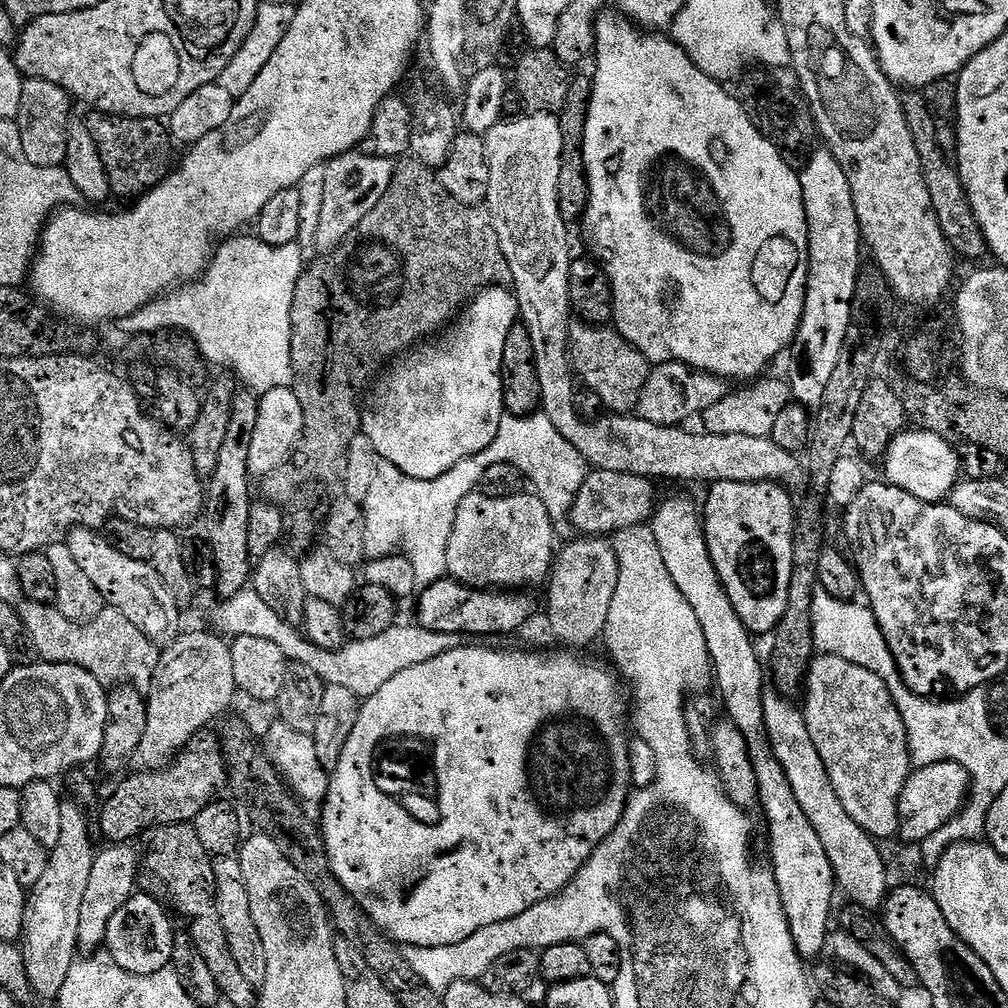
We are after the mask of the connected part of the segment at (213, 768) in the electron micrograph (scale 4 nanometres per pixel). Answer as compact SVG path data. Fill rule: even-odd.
M197 738L185 746L183 753L168 766L171 771L160 775L143 776L140 772L128 777L112 792L112 797L100 812L100 828L106 841L127 845L139 832L155 829L162 824L186 824L202 814L205 803L210 802L214 785L221 781L221 770L215 763L217 741Z

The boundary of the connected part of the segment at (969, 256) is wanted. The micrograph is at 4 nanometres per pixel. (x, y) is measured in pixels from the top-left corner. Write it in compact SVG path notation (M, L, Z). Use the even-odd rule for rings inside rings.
M909 91L903 97L904 117L906 126L910 126L910 134L914 138L914 147L918 150L918 162L922 162L922 178L926 178L926 191L930 193L932 213L938 218L938 226L942 226L942 234L946 238L948 247L957 257L964 260L980 260L989 255L988 243L978 226L978 218L968 201L964 183L960 181L959 171L953 161L938 146L937 117L932 117L928 104L921 93Z

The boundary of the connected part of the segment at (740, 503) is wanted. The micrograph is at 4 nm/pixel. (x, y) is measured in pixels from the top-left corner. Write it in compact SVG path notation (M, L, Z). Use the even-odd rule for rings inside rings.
M718 481L707 489L708 497L704 500L704 512L702 511L702 523L704 525L704 537L710 550L710 558L714 562L714 570L718 578L723 582L726 594L730 602L735 604L738 618L748 628L749 632L771 633L779 624L784 607L788 604L788 587L793 574L794 550L794 504L783 492L784 488L775 483L752 483ZM760 584L772 584L768 592L768 604L760 600Z

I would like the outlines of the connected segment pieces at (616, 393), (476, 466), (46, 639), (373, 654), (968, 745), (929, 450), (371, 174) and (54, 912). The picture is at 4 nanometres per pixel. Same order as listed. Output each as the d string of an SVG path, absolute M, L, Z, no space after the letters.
M573 323L569 330L568 358L579 383L584 383L609 408L609 413L628 414L635 409L640 391L646 386L650 362L619 332L608 326Z
M505 414L500 420L498 434L494 438L494 442L490 442L490 446L488 446L486 450L480 451L470 459L464 459L462 462L456 463L446 474L442 474L436 479L416 480L411 478L411 480L404 480L404 472L398 470L389 460L377 459L376 463L380 465L380 468L375 468L375 470L378 471L378 476L374 476L374 481L362 503L364 514L370 514L370 520L374 520L374 514L376 514L376 512L382 514L382 500L384 500L384 502L392 502L392 496L396 496L396 494L400 494L400 496L404 494L404 496L412 498L412 502L414 502L414 496L416 496L416 498L422 500L422 502L426 500L428 506L430 506L430 512L422 512L422 514L426 514L426 516L422 516L422 518L424 518L424 520L422 520L422 526L424 526L424 524L432 524L432 526L426 526L426 528L432 528L432 534L430 534L430 536L436 536L436 538L430 538L430 540L434 540L434 546L436 546L434 550L438 550L438 554L433 554L432 556L416 556L411 560L415 568L416 585L420 588L433 585L434 582L447 577L448 563L446 562L446 552L440 553L440 548L442 548L442 550L449 548L449 546L446 545L444 534L446 534L446 532L453 532L454 518L457 517L457 511L461 506L461 502L472 494L474 487L482 476L482 472L491 466L491 464L508 463L517 467L527 478L529 484L531 482L531 484L534 485L534 488L532 488L533 493L539 497L541 502L546 506L547 512L550 514L552 520L558 524L560 524L560 521L563 519L565 521L569 517L572 511L573 498L576 496L582 486L582 482L585 481L590 471L587 461L583 459L578 449L572 446L570 442L555 429L554 422L550 422L550 418L543 414L533 414L530 416L509 416Z
M25 599L19 605L20 620L24 623L25 633L30 641L31 647L41 661L49 664L77 664L85 668L94 678L98 678L105 686L117 686L121 680L142 677L153 663L154 642L149 636L142 633L129 624L122 613L115 610L105 610L89 620L87 623L76 623L66 618L52 604L39 604L30 599Z
M254 590L239 592L220 603L224 604L218 605L212 612L211 627L217 633L227 634L232 638L266 638L266 642L274 642L274 646L278 646L278 650L286 654L289 665L304 666L325 685L342 686L359 698L378 694L378 690L382 690L382 686L386 686L390 678L402 674L402 670L410 670L410 666L418 666L421 662L430 662L430 658L438 658L438 654L463 648L466 644L465 637L458 634L426 630L416 622L397 622L390 630L378 634L378 638L352 640L338 650L322 650L322 646L310 642L303 631L297 630L295 625L287 622L270 606L266 606L266 602L262 602L262 598Z
M823 590L817 591L812 598L812 637L816 648L821 653L846 658L846 662L854 662L854 666L862 666L886 682L906 726L908 750L917 765L949 760L968 769L972 765L972 724L952 724L952 698L939 700L916 696L906 687L896 669L896 659L884 641L880 623L871 607L861 604L839 600Z
M911 430L900 433L892 440L888 451L884 455L884 474L885 481L894 485L898 489L902 489L908 494L913 494L922 501L930 501L932 503L943 503L951 494L954 487L959 483L961 469L961 455L947 439L935 433L917 430L912 433Z
M344 152L332 157L325 167L326 176L320 224L314 246L328 255L356 229L363 218L381 201L389 189L395 172L395 161L386 157L370 157L361 152Z
M75 802L61 803L62 814L62 834L58 841L58 846L50 852L48 857L48 865L46 870L38 879L31 885L30 891L26 896L26 903L24 905L24 930L22 933L22 951L24 953L24 965L26 966L26 974L28 975L28 982L33 993L36 992L40 996L52 996L52 998L59 997L62 990L63 982L66 981L67 975L70 973L70 968L78 959L78 922L79 914L81 913L82 897L85 895L86 882L89 881L90 870L95 861L97 853L92 850L92 840L88 837L88 820L84 817L85 809Z

